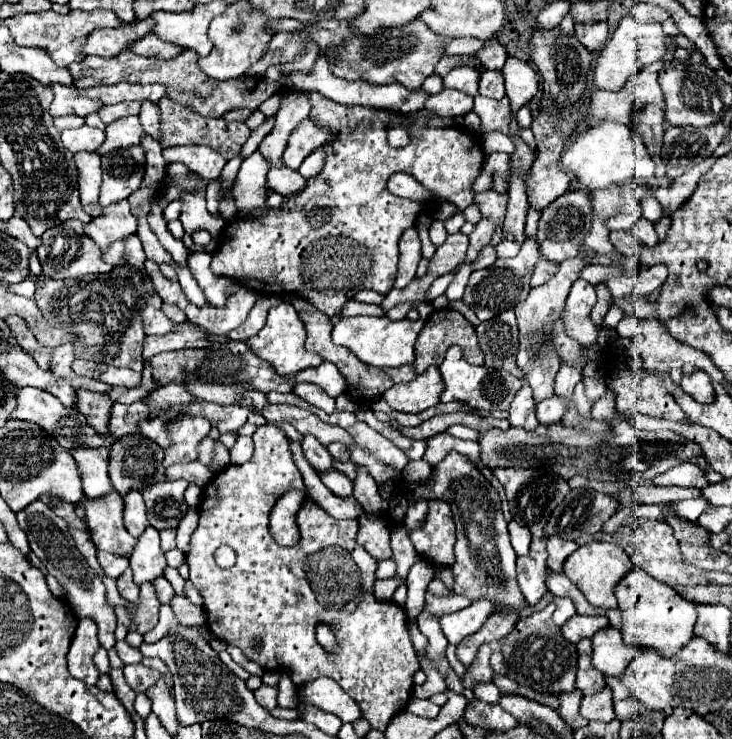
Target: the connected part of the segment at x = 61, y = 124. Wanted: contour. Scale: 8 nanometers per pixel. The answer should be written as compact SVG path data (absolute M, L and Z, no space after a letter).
M65 115L65 117L55 117L53 123L57 125L57 129L75 129L75 127L81 127L85 123L85 119L77 117L77 115Z

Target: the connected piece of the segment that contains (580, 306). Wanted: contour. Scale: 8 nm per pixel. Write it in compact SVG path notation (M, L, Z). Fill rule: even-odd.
M577 281L571 287L565 315L563 315L563 329L565 333L575 339L577 343L589 347L597 341L597 327L589 319L589 309L595 305L595 287L587 281Z

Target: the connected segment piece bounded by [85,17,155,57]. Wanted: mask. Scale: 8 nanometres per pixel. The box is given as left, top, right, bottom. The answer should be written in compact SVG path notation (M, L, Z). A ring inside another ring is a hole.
M147 17L145 21L135 21L133 25L121 25L115 29L95 29L85 41L85 53L99 57L115 57L123 53L129 43L151 33L153 23L155 21Z

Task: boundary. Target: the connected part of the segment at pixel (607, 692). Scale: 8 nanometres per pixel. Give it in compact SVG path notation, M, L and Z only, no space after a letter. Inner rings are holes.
M605 687L597 695L583 697L581 701L581 715L589 721L603 721L609 723L615 719L613 711L613 697L611 697L611 687Z

